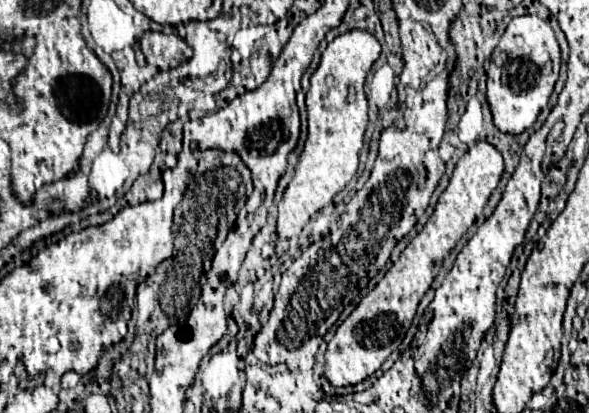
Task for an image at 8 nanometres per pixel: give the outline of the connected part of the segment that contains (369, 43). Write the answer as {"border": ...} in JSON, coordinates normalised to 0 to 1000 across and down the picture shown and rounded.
{"border":[[[591,75],[567,90],[547,128],[540,167],[526,186],[526,215],[520,225],[523,274],[523,332],[506,380],[503,414],[489,443],[479,487],[472,492],[472,550],[475,579],[509,569],[523,530],[553,501],[570,467],[604,424],[608,370],[615,361],[618,317],[625,303],[625,245],[618,230],[618,191],[632,153],[645,133],[642,94],[625,75]]]}

